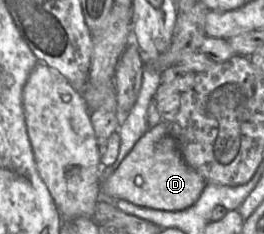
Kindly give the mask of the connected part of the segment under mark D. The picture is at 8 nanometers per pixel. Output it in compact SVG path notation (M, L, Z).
M161 121L136 142L119 167L102 182L102 197L124 199L138 206L163 211L184 210L198 201L207 182L185 162L178 143L168 131L168 123Z

